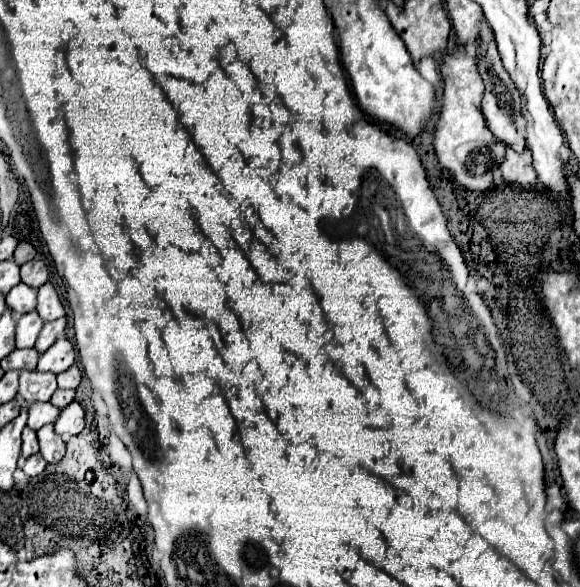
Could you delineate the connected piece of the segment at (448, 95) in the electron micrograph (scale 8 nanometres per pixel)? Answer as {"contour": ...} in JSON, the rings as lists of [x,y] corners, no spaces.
{"contour":[[[459,46],[459,52],[445,56],[441,64],[441,74],[445,82],[443,90],[443,104],[441,104],[441,114],[437,122],[437,132],[435,132],[435,150],[439,156],[439,162],[443,168],[451,170],[455,174],[455,180],[465,186],[467,190],[477,190],[477,192],[487,192],[493,182],[491,180],[471,180],[471,176],[465,172],[465,158],[482,147],[493,146],[495,138],[491,130],[487,128],[485,116],[481,112],[481,98],[483,98],[483,82],[477,72],[477,62],[475,54],[471,50],[463,50]]]}

